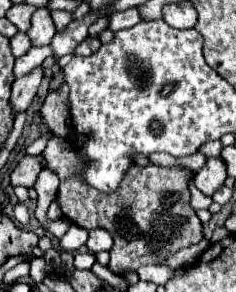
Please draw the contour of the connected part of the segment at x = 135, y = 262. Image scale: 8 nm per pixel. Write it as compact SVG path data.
M51 138L43 150L43 158L61 180L55 200L59 202L63 216L85 230L105 228L113 236L115 244L109 262L111 272L119 274L125 270L137 270L145 264L157 264L169 254L203 240L201 222L189 206L189 168L133 164L125 172L119 188L105 194L85 184L81 175L86 159L81 159L65 140Z

